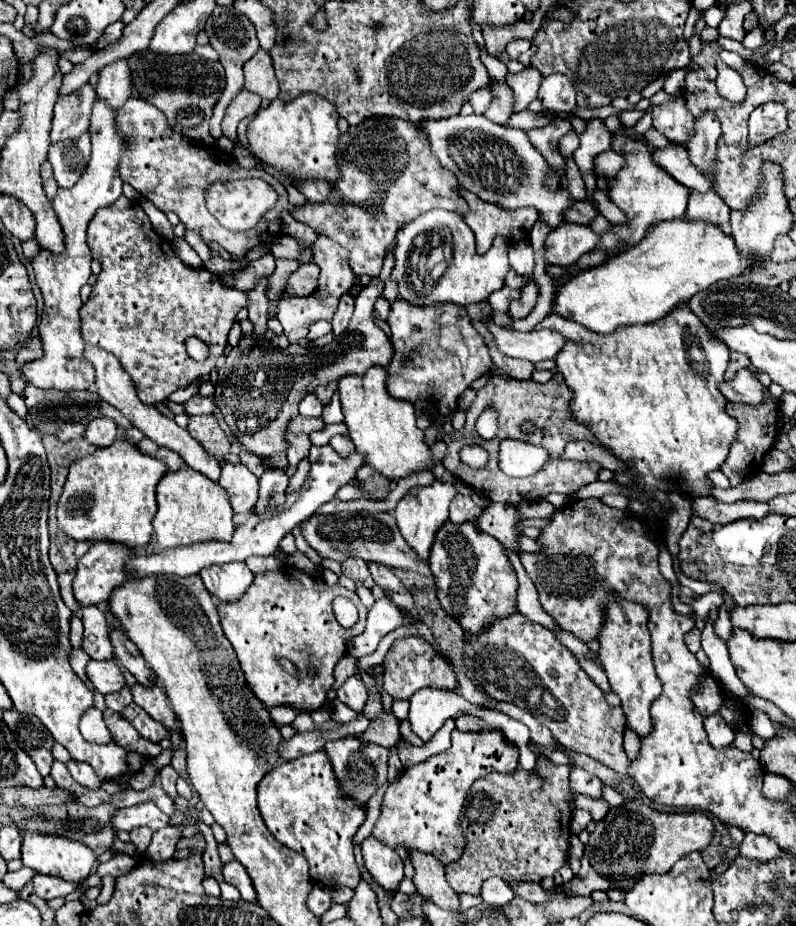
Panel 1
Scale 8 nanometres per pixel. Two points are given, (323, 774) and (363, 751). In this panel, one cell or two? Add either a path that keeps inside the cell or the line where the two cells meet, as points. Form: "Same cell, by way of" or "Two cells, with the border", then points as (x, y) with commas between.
Two cells, with the border (324, 749), (332, 761), (333, 769), (340, 783), (340, 790), (343, 790), (344, 794), (352, 797), (356, 802), (367, 805)

